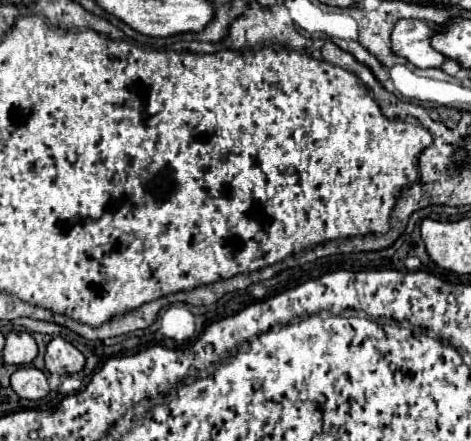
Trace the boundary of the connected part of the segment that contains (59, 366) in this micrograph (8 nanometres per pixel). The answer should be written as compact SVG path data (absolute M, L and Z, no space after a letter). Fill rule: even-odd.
M55 336L47 344L45 366L51 374L59 374L59 376L79 374L85 368L85 356L71 342L63 340L61 336Z

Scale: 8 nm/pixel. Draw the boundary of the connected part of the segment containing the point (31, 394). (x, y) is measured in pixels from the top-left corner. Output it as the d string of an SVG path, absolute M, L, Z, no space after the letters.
M25 366L19 368L13 376L11 376L11 388L25 400L39 400L45 398L49 394L49 382L47 376L33 368L33 366Z

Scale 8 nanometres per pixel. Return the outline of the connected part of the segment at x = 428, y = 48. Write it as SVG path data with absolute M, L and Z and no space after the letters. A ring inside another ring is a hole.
M399 20L391 34L393 52L407 58L417 68L441 68L447 58L431 46L435 34L437 30L429 22Z

